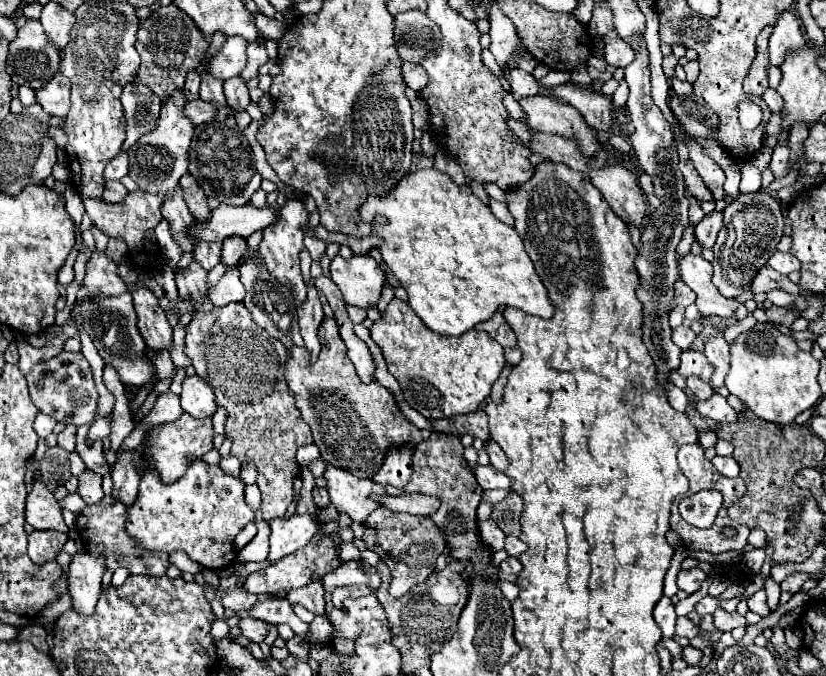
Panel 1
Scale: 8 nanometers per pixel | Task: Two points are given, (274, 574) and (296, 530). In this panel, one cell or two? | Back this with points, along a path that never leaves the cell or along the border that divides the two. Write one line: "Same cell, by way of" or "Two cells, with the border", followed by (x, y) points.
Two cells, with the border (270, 564), (276, 563), (279, 559), (284, 559), (287, 555), (292, 555), (301, 547), (304, 547), (313, 538), (313, 535), (316, 535), (321, 526)

